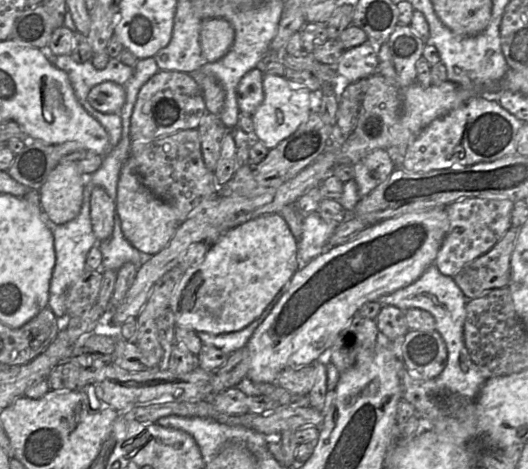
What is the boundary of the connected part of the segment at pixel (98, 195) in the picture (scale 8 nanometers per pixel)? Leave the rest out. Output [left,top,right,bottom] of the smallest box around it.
[90,188,115,241]

